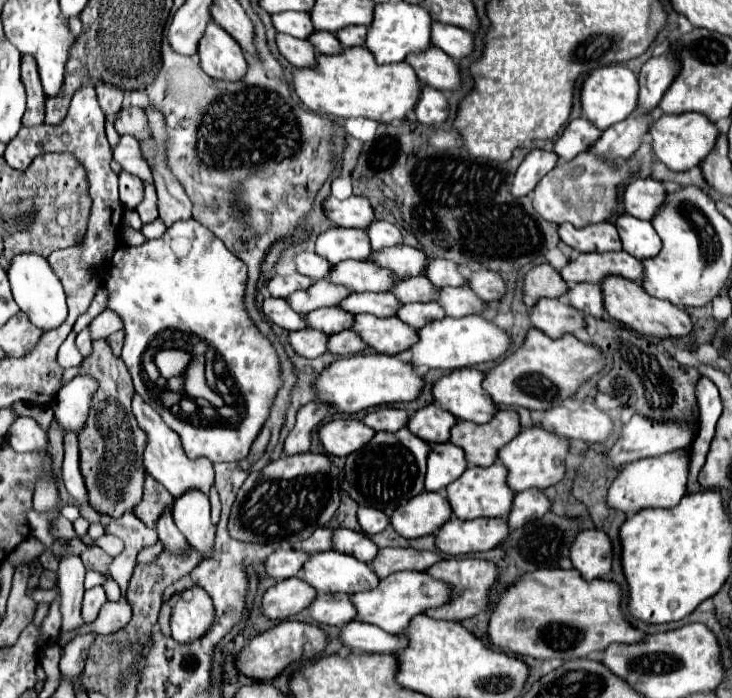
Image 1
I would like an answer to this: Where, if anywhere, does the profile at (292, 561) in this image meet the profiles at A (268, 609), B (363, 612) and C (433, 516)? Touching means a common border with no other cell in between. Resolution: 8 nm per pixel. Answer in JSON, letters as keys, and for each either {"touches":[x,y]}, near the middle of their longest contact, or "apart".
{"A":{"touches":[286,578]},"B":"apart","C":"apart"}

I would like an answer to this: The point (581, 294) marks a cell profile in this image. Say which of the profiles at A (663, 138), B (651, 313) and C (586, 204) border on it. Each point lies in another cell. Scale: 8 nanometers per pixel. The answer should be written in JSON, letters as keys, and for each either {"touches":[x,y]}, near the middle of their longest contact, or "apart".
{"A":"apart","B":{"touches":[602,296]},"C":"apart"}

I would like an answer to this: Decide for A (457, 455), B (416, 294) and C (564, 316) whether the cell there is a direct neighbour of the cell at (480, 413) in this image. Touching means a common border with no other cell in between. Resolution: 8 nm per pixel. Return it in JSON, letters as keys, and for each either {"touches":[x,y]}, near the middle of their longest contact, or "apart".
{"A":"apart","B":"apart","C":"apart"}

